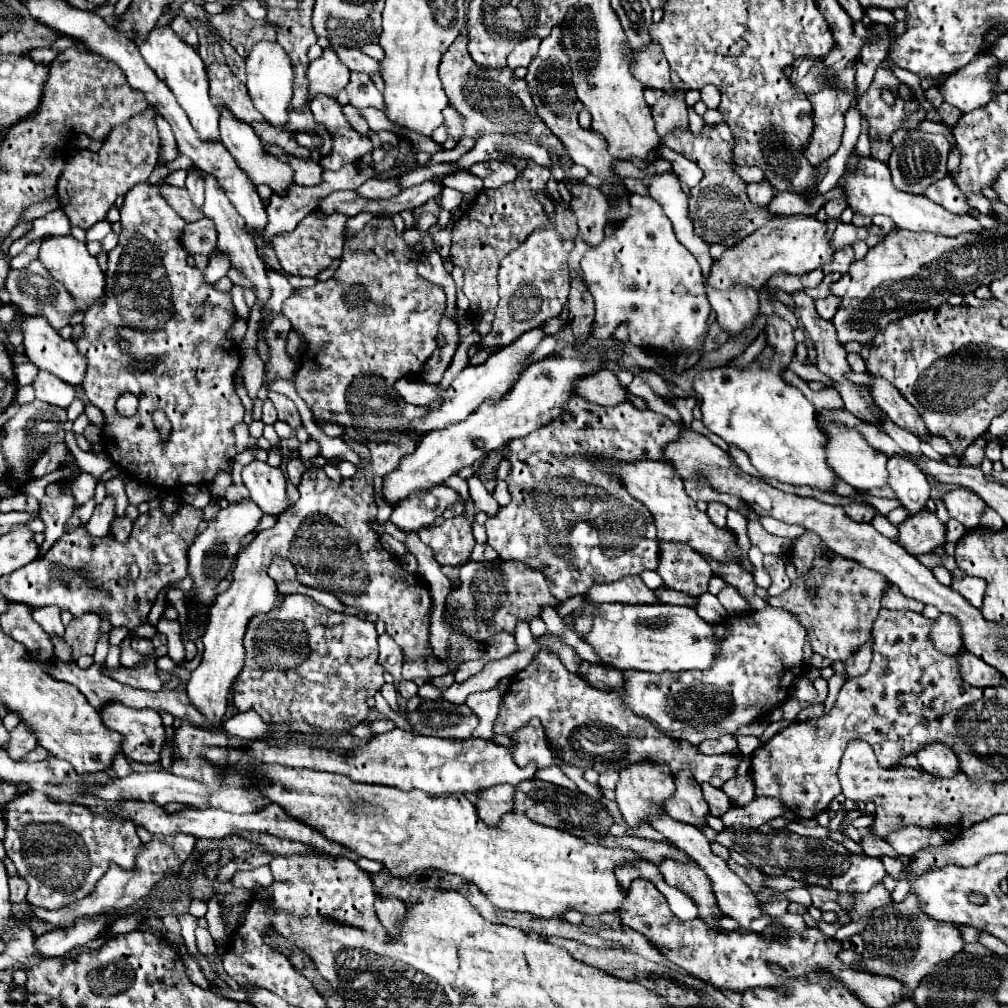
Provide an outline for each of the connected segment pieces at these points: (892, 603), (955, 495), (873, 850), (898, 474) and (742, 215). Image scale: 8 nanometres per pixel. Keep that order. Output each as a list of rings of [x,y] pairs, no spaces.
[[[888,585],[884,597],[882,597],[882,607],[884,609],[910,609],[910,611],[918,611],[922,613],[924,605],[920,601],[908,599],[906,595],[898,593],[898,589],[894,589],[894,585]]]
[[[956,487],[944,495],[946,509],[950,517],[958,519],[966,529],[974,529],[980,525],[980,519],[986,511],[986,503],[970,489]]]
[[[868,829],[862,833],[862,851],[864,851],[866,855],[870,855],[870,857],[882,857],[882,855],[896,857],[896,859],[900,859],[900,861],[904,863],[904,867],[908,867],[908,863],[910,863],[910,857],[900,857],[900,855],[896,855],[896,853],[890,849],[890,845],[886,845],[880,837],[874,837],[872,833],[868,833]]]
[[[900,455],[888,457],[888,473],[888,485],[896,491],[902,505],[910,511],[910,515],[918,513],[930,499],[930,485],[926,475],[910,459]]]
[[[726,123],[722,125],[708,125],[698,137],[686,131],[674,131],[664,139],[670,149],[678,151],[686,159],[694,161],[698,167],[702,167],[704,177],[702,181],[690,189],[690,207],[688,215],[694,223],[694,233],[702,237],[708,245],[720,243],[724,247],[730,247],[738,243],[740,239],[748,237],[756,229],[760,229],[766,221],[772,221],[774,217],[780,217],[778,213],[772,213],[768,205],[756,205],[746,197],[746,183],[740,179],[740,175],[734,171],[734,137]]]

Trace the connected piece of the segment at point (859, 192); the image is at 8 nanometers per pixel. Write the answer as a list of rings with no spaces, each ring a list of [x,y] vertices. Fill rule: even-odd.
[[[864,159],[858,167],[856,173],[852,173],[844,183],[842,187],[846,189],[846,195],[848,195],[848,205],[856,211],[856,213],[862,213],[862,215],[888,215],[896,227],[900,229],[908,229],[908,231],[930,231],[930,233],[938,233],[938,235],[948,235],[948,237],[958,237],[962,231],[974,231],[974,233],[980,233],[984,227],[980,225],[978,219],[970,217],[970,215],[954,215],[946,209],[942,209],[940,205],[936,205],[934,201],[930,201],[928,197],[916,197],[912,193],[904,193],[904,191],[898,191],[892,183],[892,175],[890,175],[890,169],[886,163],[874,159]]]

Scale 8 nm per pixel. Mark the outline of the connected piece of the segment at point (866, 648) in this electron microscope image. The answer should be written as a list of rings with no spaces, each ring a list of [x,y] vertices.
[[[872,641],[862,645],[862,649],[858,649],[858,653],[854,653],[854,657],[850,657],[850,661],[836,661],[832,665],[832,669],[838,675],[858,677],[858,675],[866,673],[866,669],[870,667],[870,659],[872,659]]]

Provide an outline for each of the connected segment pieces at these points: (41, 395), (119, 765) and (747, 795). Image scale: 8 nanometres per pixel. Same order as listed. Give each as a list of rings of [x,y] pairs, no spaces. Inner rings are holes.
[[[38,371],[32,387],[34,387],[35,397],[38,401],[46,401],[50,405],[58,405],[64,409],[70,407],[70,403],[76,397],[76,389],[70,383],[58,379],[56,375],[52,375],[48,371]]]
[[[116,755],[116,761],[114,761],[114,773],[118,775],[118,777],[124,777],[124,775],[128,775],[128,773],[132,773],[134,769],[132,769],[132,765],[128,763],[128,759],[126,757],[122,757],[122,755]]]
[[[748,775],[732,777],[730,781],[726,781],[726,785],[722,785],[722,791],[736,807],[746,807],[754,799],[754,785]]]

